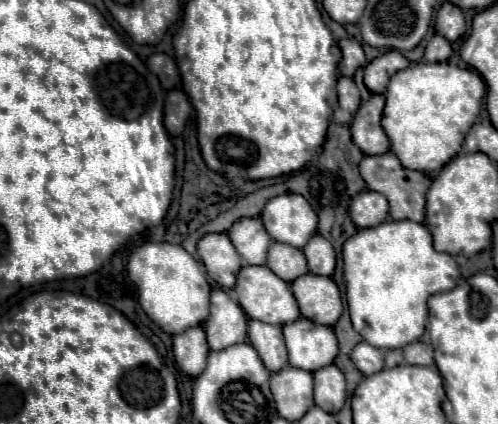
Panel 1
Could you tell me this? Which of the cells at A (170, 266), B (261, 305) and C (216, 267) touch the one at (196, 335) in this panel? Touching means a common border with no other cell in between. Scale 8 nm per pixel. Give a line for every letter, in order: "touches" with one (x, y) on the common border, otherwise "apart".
A: touches (188, 328)
B: apart
C: apart

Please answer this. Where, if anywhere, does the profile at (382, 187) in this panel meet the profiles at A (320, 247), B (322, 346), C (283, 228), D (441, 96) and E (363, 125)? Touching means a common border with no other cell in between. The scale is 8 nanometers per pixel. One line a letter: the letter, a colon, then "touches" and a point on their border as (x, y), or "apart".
A: apart
B: apart
C: apart
D: touches (408, 168)
E: touches (376, 155)

